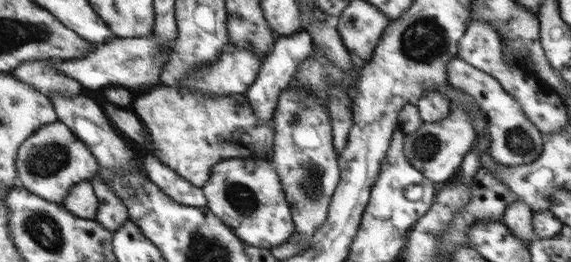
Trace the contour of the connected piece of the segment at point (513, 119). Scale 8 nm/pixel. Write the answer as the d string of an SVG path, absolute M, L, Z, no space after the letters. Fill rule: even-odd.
M460 57L451 59L448 64L447 80L450 86L459 88L476 103L480 112L487 118L487 128L491 147L488 154L501 165L516 166L531 163L541 153L544 135L523 117L520 105L499 85L496 79L479 69L467 65Z

